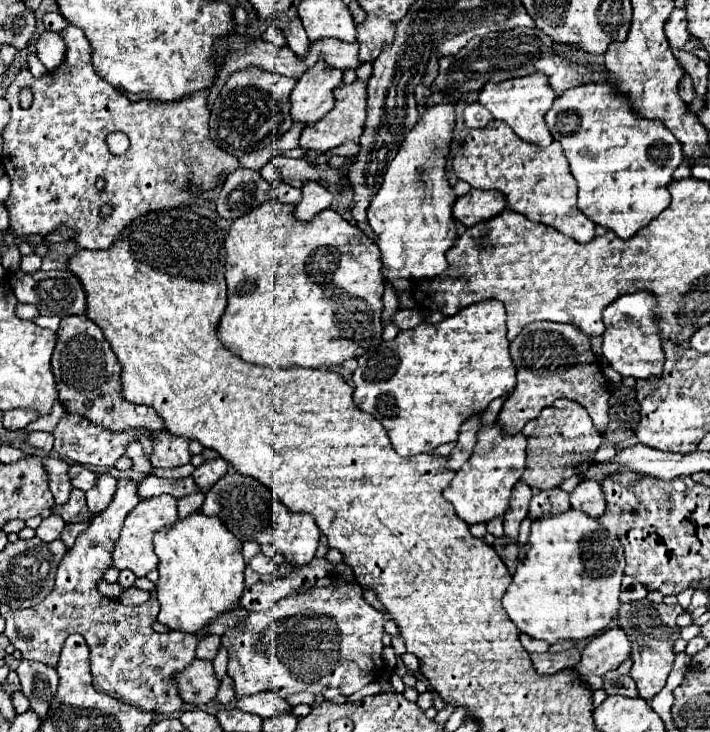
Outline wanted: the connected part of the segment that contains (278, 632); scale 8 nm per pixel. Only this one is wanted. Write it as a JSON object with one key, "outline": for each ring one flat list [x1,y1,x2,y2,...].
{"outline":[[342,582,312,586,302,594,280,598,268,610,250,612,246,622,230,628,222,636,222,646,228,652,228,674,234,682,236,696,252,696,272,690,286,698,304,690,320,694,324,688,338,688,344,696,350,696,382,676,382,636,384,614,364,600,360,584]]}

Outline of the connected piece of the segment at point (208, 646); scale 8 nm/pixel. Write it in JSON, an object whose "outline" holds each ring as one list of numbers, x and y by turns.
{"outline":[[208,634,208,636,204,636,204,638,200,640,198,650,196,650,196,656,198,656,200,660,208,660,208,662,212,662,212,660,216,658,218,648,220,648,220,636]]}

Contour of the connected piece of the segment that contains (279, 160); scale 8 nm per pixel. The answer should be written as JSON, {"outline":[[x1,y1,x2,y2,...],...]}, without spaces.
{"outline":[[276,154,272,158,272,164,280,170,282,180,294,188,302,188,304,182,320,180,320,170,316,166,310,166,308,162,302,160,292,160,292,158,284,158,282,154]]}

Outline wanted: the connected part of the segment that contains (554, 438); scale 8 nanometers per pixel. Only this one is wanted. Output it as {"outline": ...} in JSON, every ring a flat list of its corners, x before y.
{"outline":[[564,398,556,400,552,406,546,406,538,418,524,426,522,434,528,440,528,456,520,480,530,488,540,490,556,488,570,476,582,476,588,466,594,464,594,452,602,442,602,436,596,432,586,408]]}

